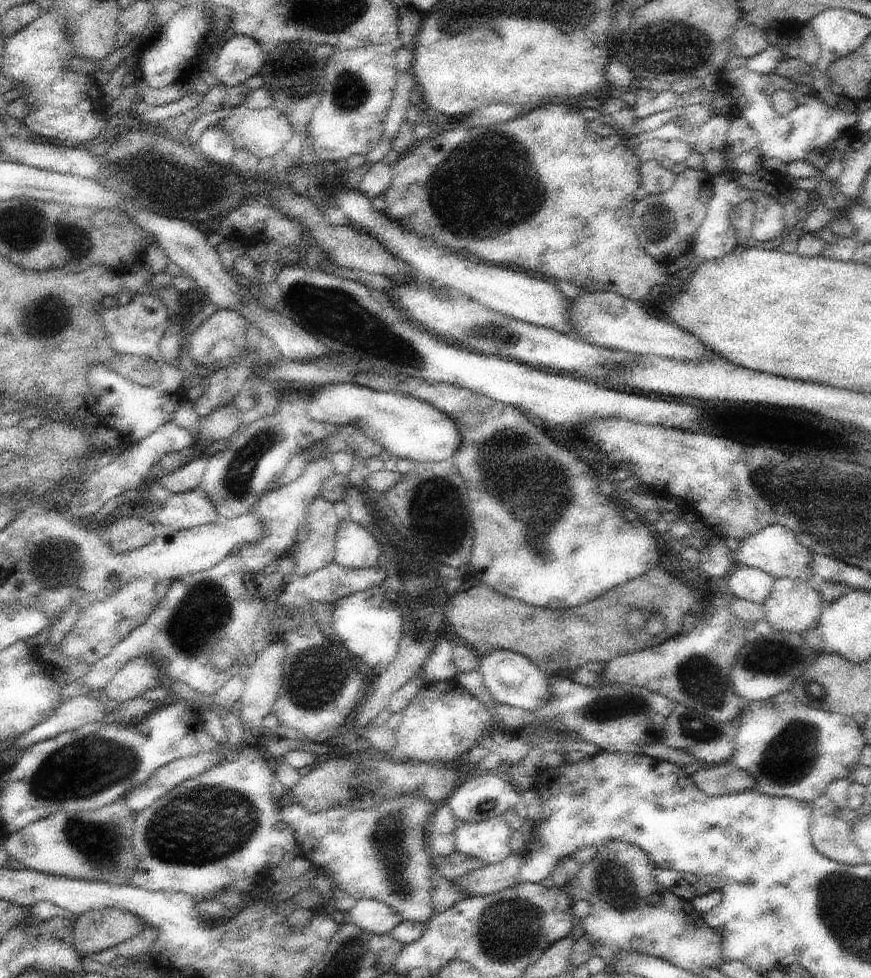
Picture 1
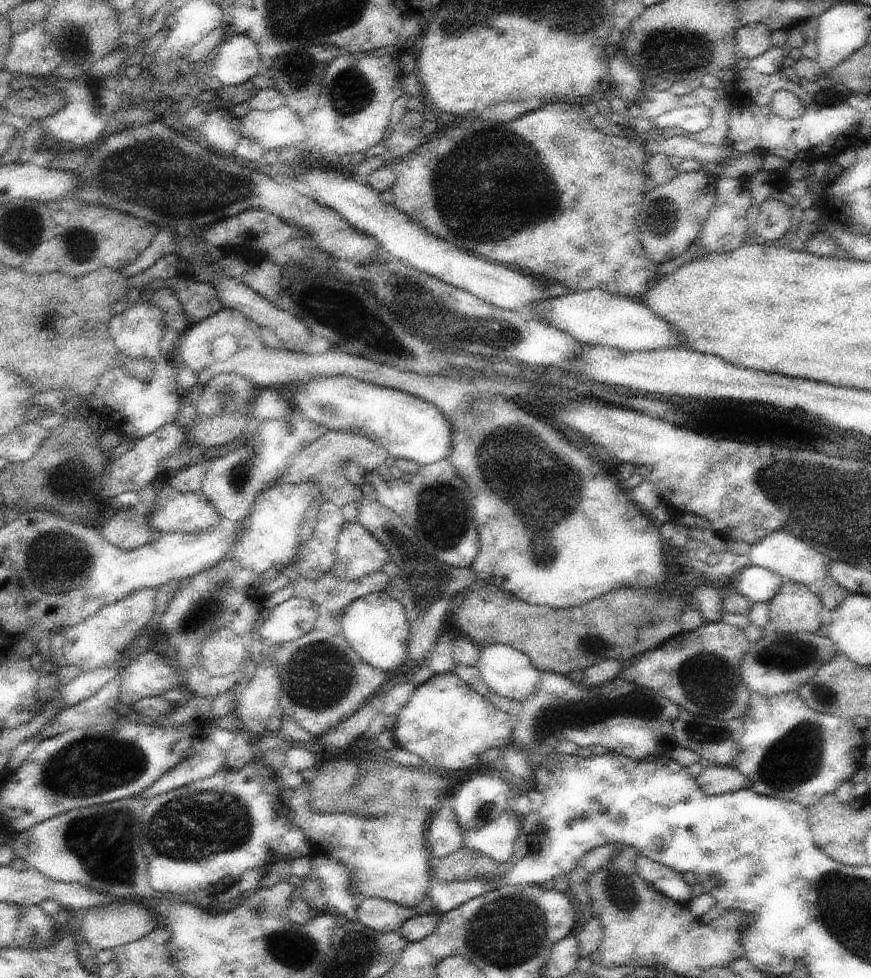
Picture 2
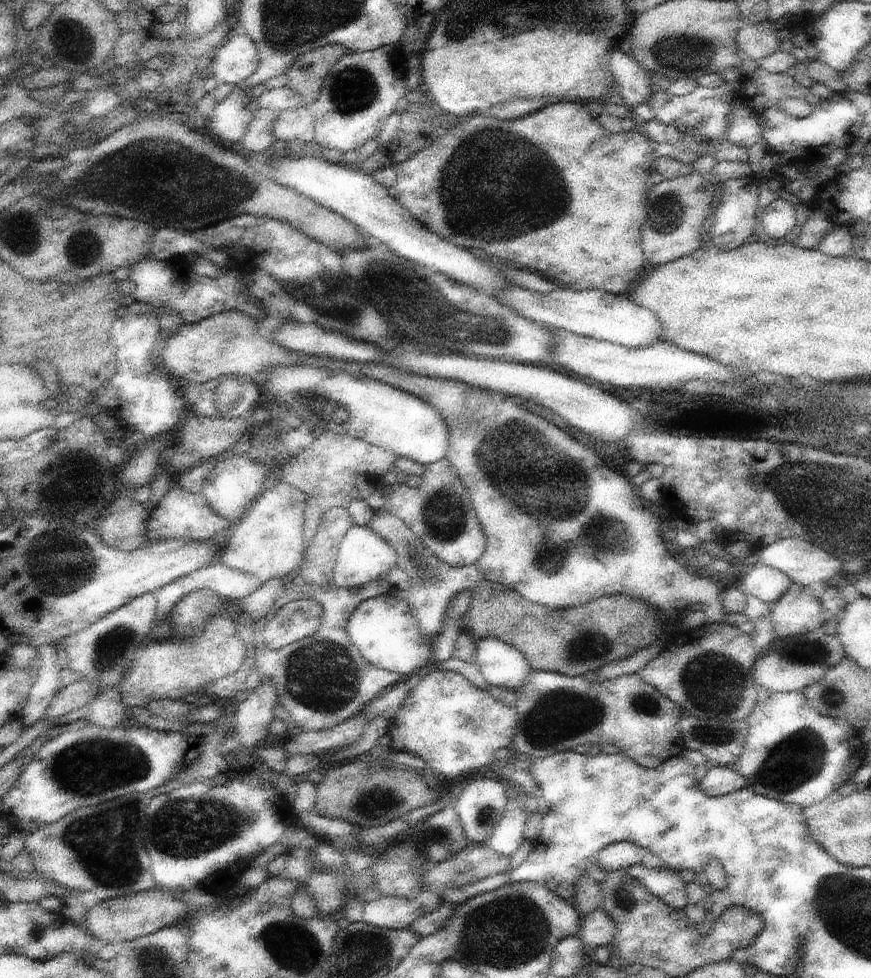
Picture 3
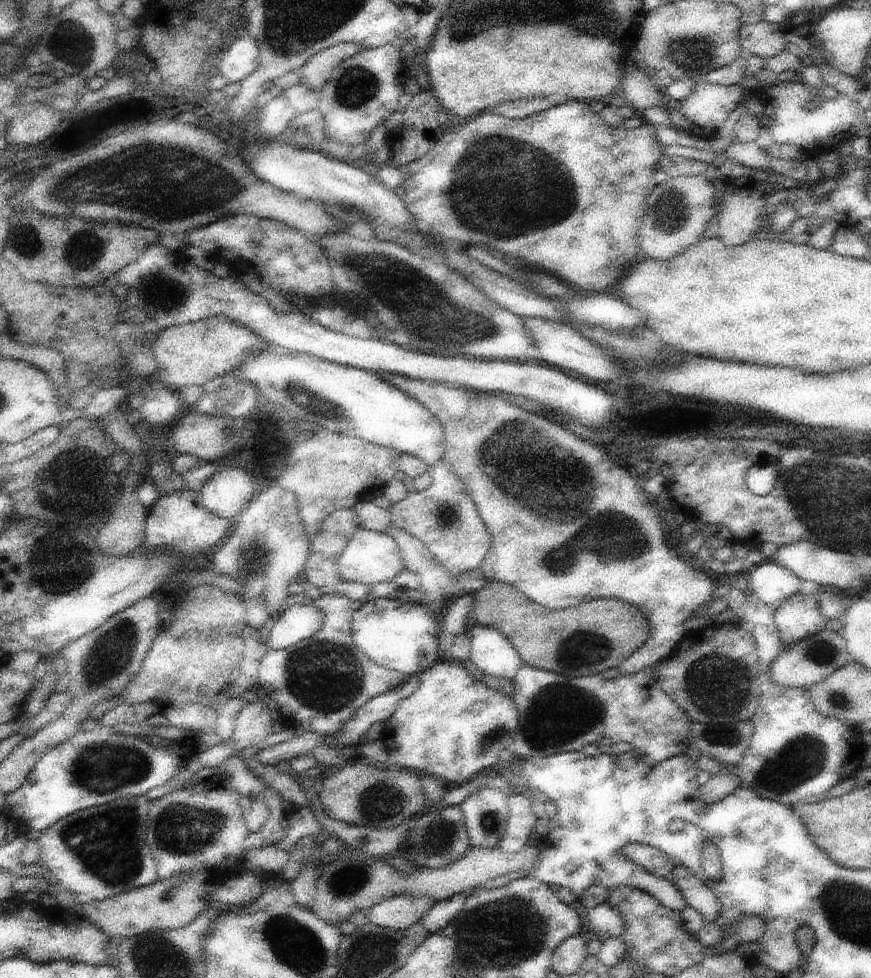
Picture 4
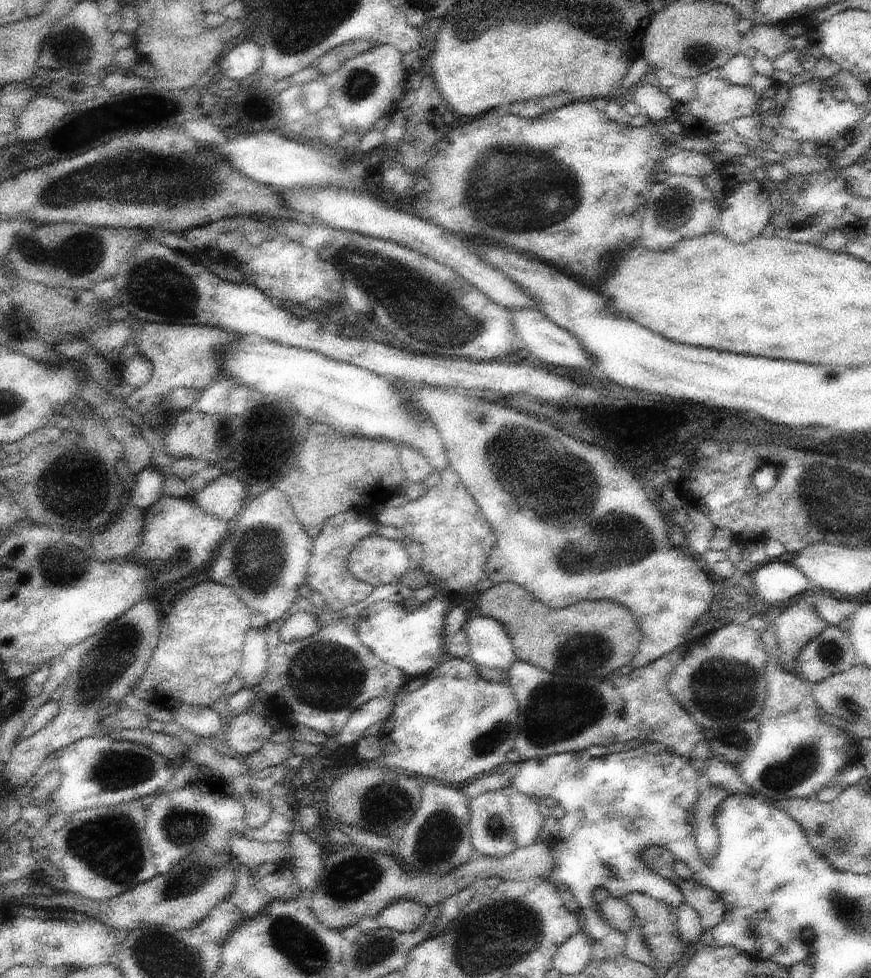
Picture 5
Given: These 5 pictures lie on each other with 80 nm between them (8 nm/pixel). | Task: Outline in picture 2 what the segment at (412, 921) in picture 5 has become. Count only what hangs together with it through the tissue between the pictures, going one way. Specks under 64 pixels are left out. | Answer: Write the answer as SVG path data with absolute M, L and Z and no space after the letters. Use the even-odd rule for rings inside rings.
M426 895L418 906L410 908L388 899L366 897L358 907L358 918L364 926L377 931L399 931L405 922L416 915L438 912L438 907L430 895Z

